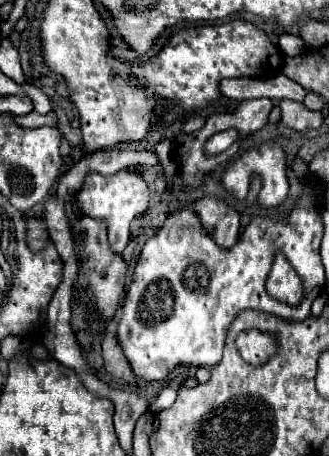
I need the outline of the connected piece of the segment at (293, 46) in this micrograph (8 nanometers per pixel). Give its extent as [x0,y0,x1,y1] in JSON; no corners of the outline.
[277,35,303,55]

